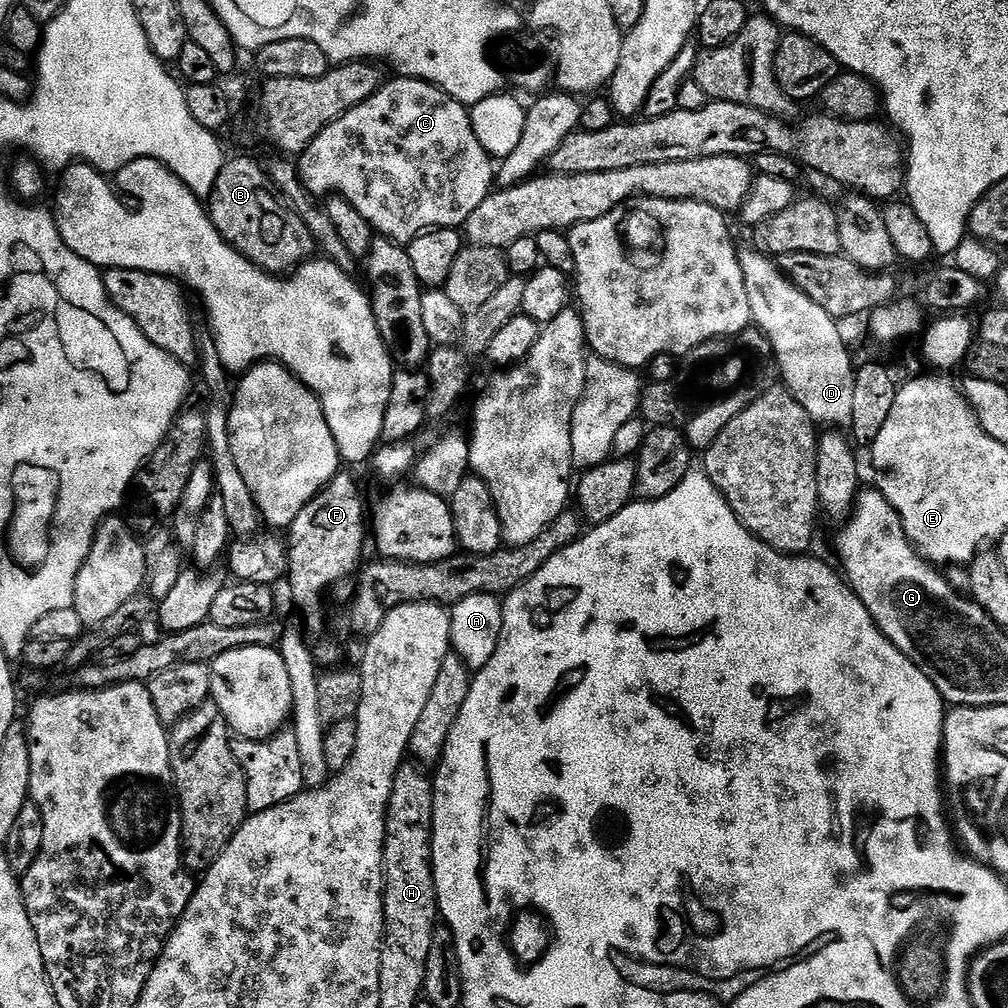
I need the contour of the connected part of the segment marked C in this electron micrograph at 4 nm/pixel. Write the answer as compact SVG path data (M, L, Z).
M395 79L389 84L388 81L381 83L380 89L373 96L366 98L366 102L354 106L354 110L342 114L338 122L330 122L330 126L326 126L326 130L322 130L322 134L318 134L318 138L314 138L314 142L310 142L310 146L306 146L306 150L300 153L298 171L304 188L311 196L327 198L335 194L346 198L346 202L350 202L350 206L354 206L354 210L358 210L358 214L362 214L362 218L370 222L373 233L406 246L415 236L420 236L433 228L459 229L463 226L470 218L470 214L474 214L474 210L478 210L478 205L486 199L489 192L493 191L494 160L488 155L482 142L478 142L478 134L474 134L472 125L472 113L465 105L459 104L453 96L446 94L441 88L435 88L433 84L427 84L425 80Z

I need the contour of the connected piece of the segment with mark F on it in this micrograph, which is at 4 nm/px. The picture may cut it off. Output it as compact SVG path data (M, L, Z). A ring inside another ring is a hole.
M347 470L337 472L335 478L318 493L294 518L291 528L287 529L288 542L288 575L292 603L308 615L308 624L316 628L320 624L320 599L327 588L343 582L347 576L355 577L361 567L364 556L364 536L366 540L366 508L364 512L364 496L356 485L356 480Z

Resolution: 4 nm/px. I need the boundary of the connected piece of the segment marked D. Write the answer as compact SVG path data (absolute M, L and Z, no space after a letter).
M749 250L741 251L739 258L742 278L746 282L746 298L750 298L752 324L760 327L772 343L776 364L784 379L781 380L783 387L817 425L847 429L854 410L856 374L836 317L826 314L818 302L802 294L794 282L784 277L784 271L773 257Z

